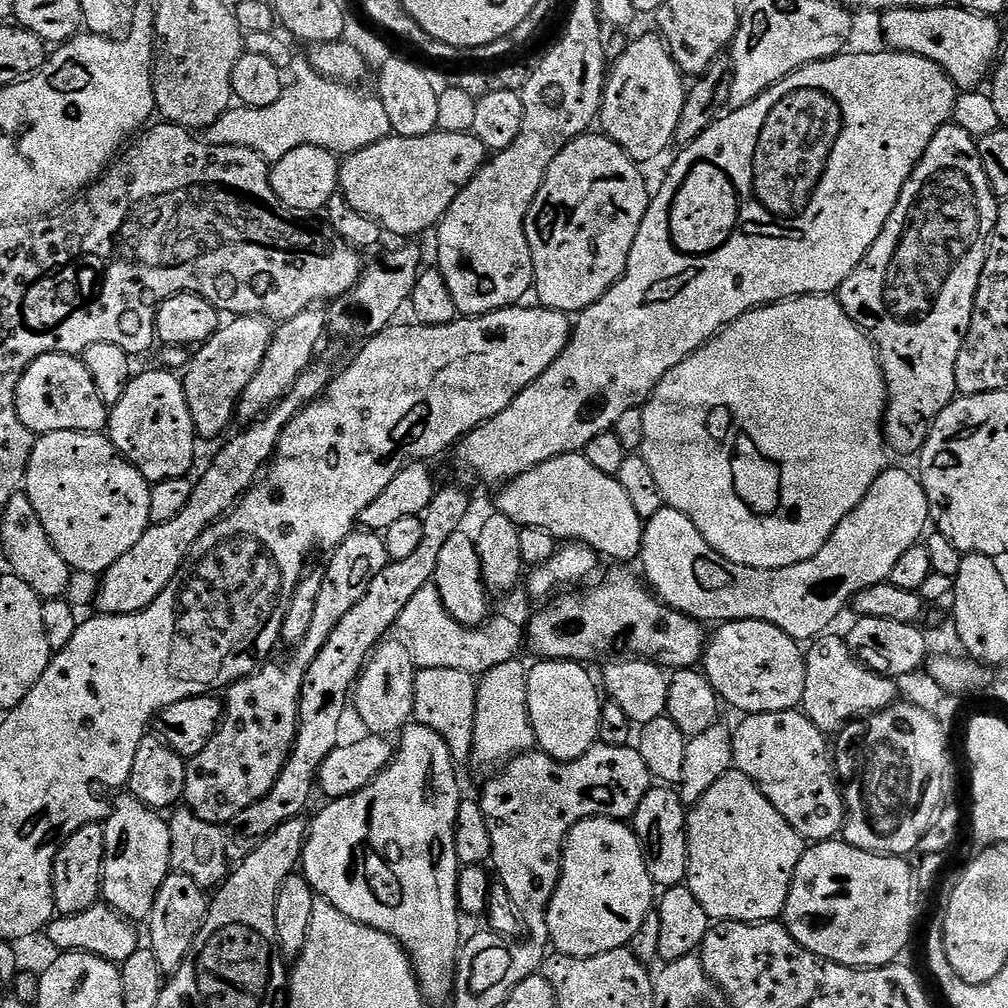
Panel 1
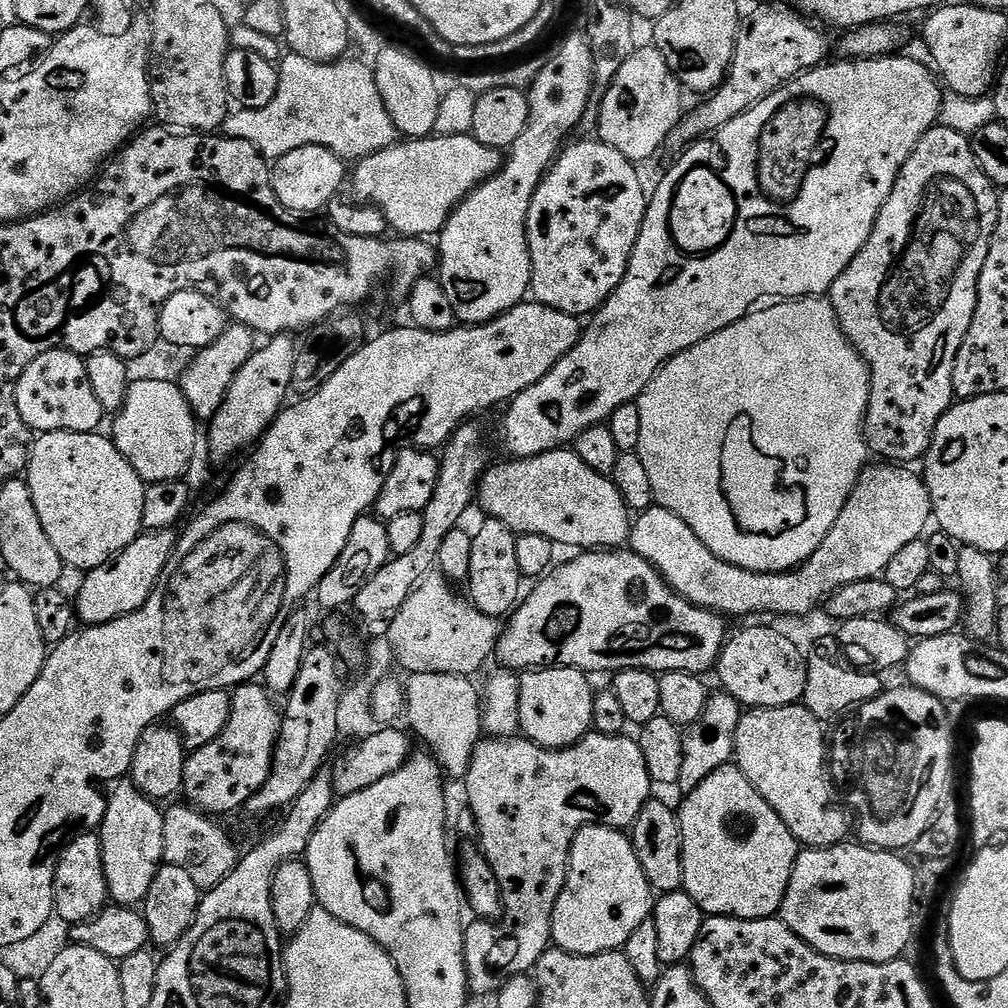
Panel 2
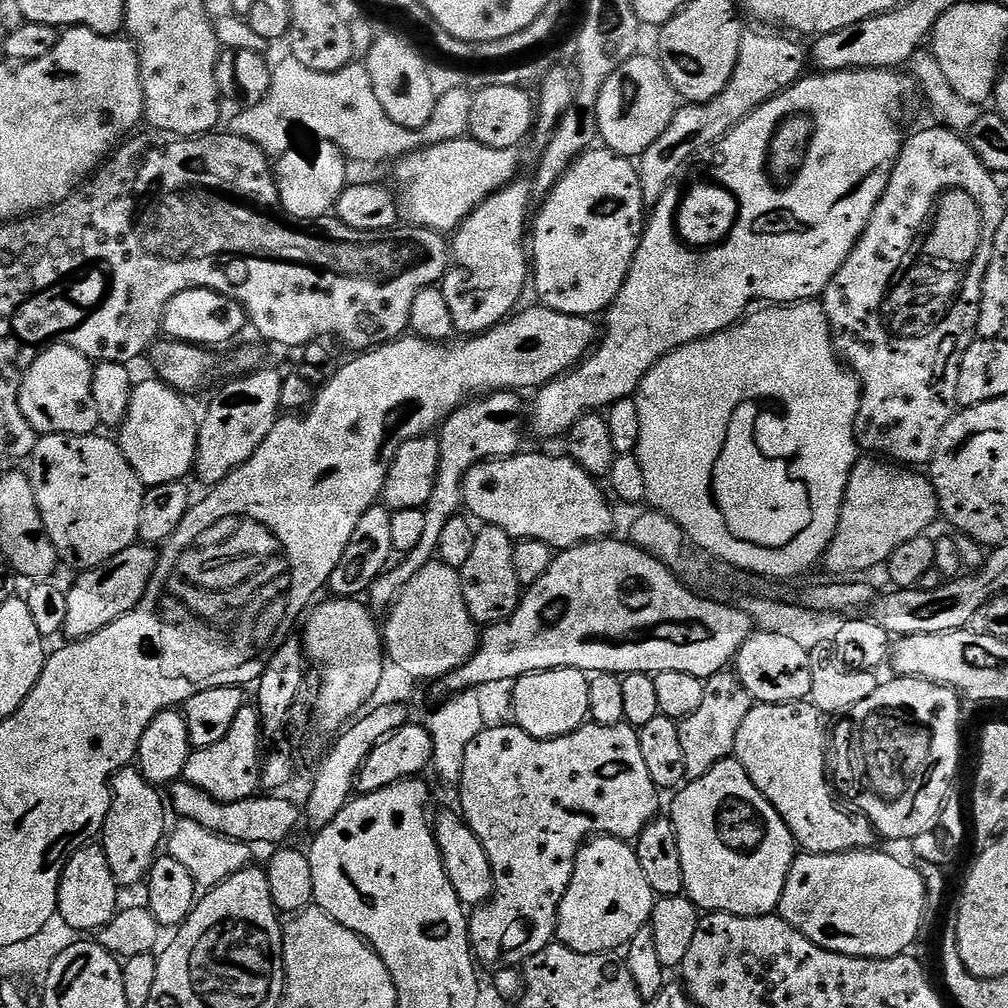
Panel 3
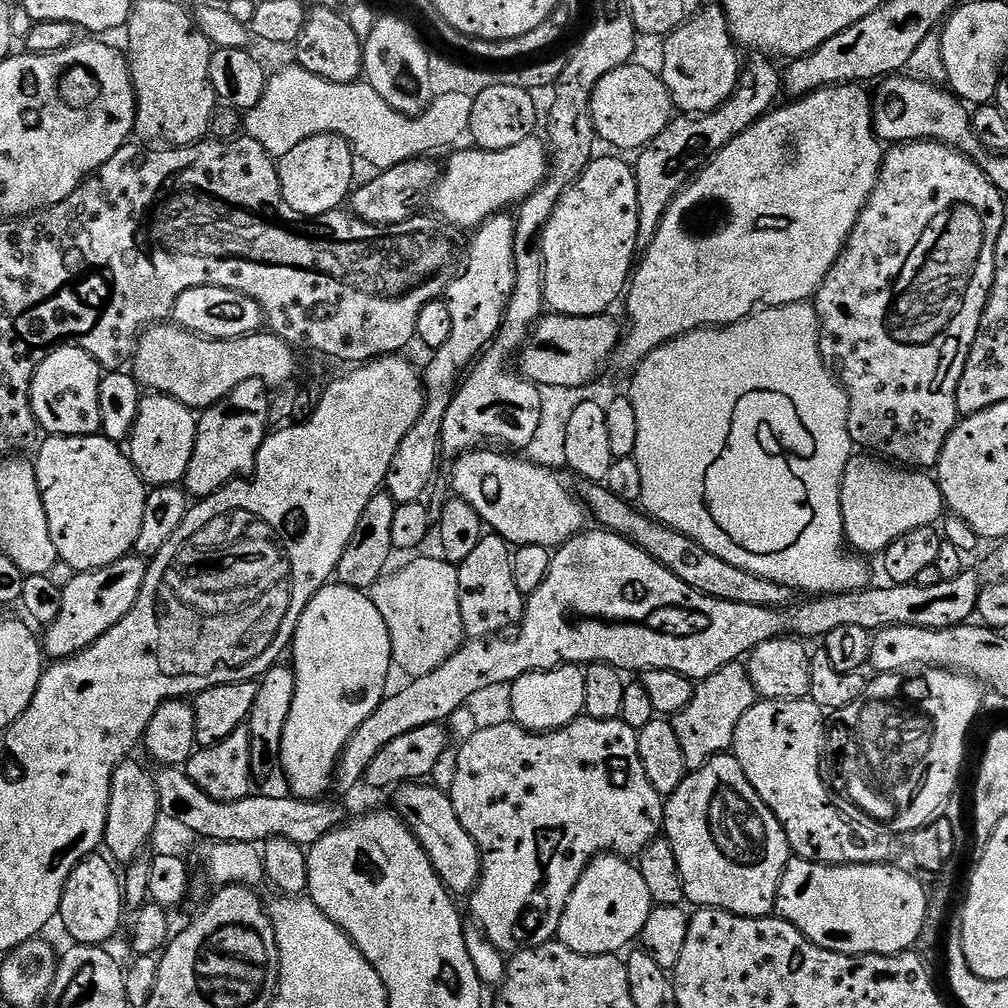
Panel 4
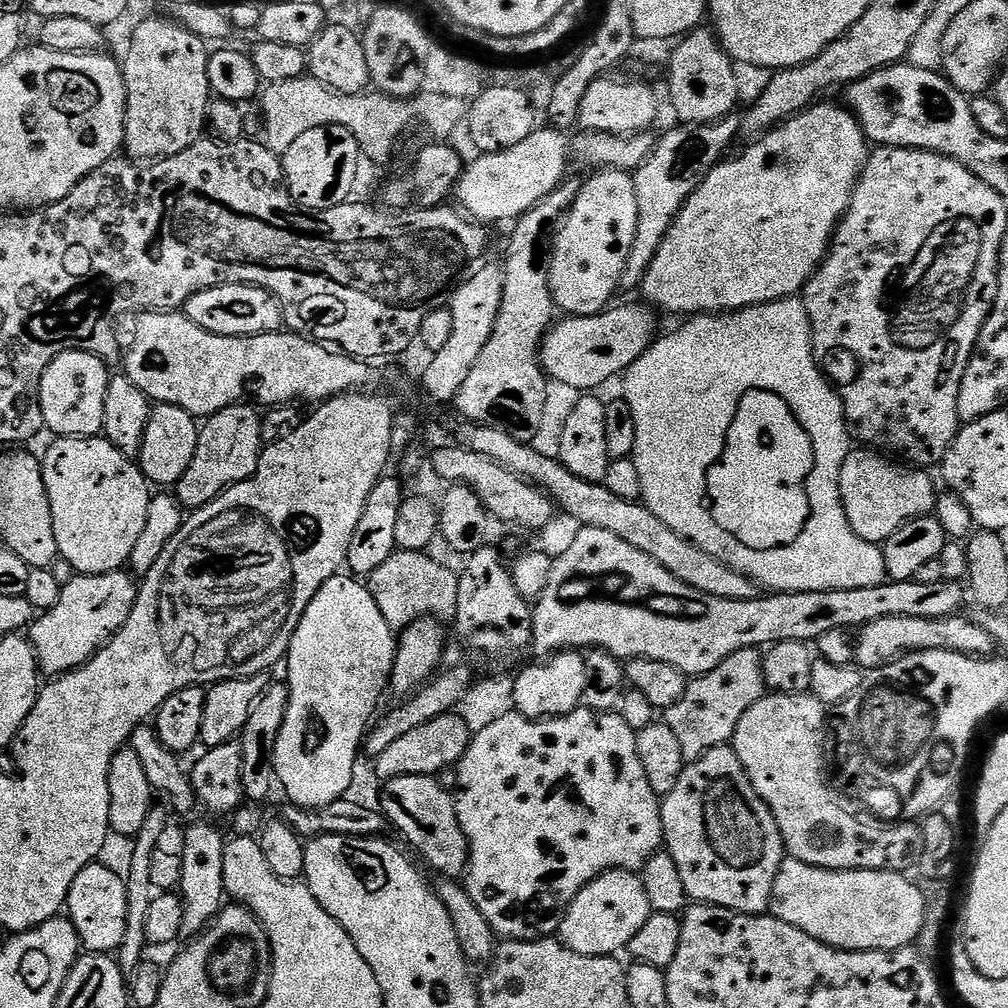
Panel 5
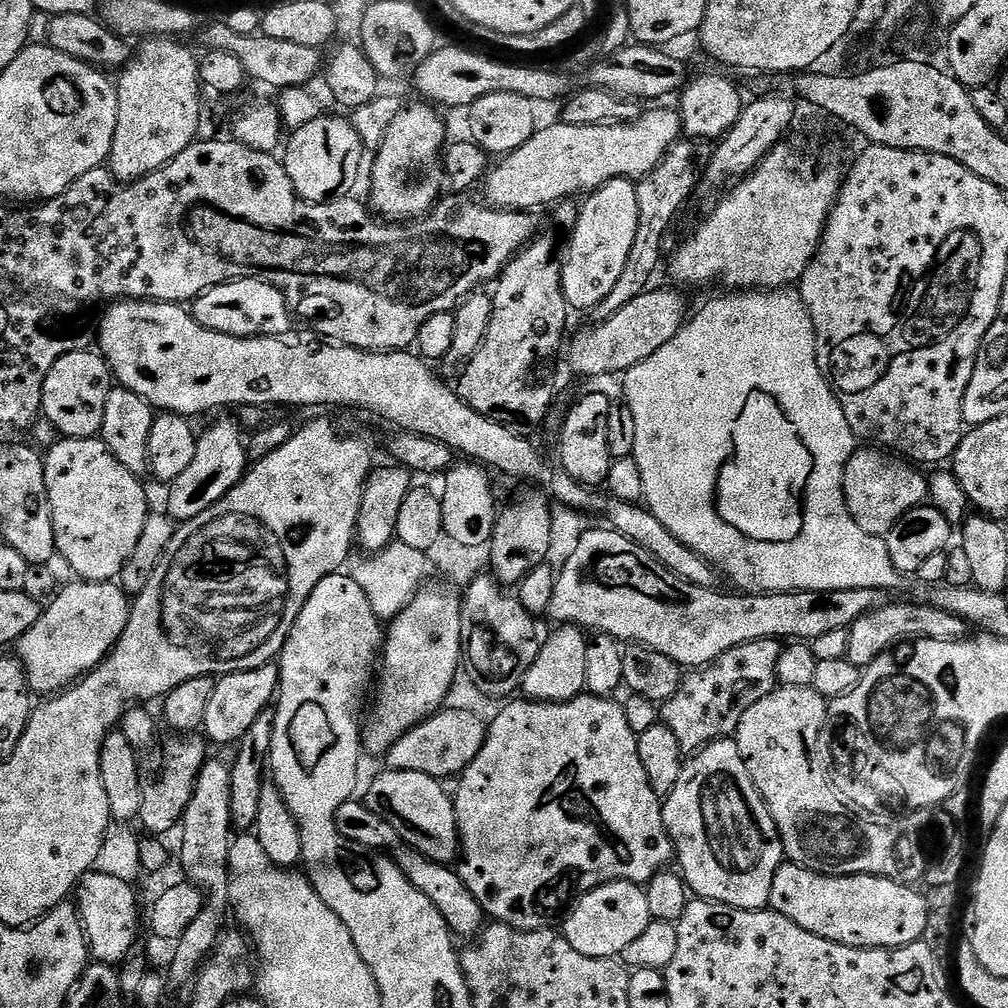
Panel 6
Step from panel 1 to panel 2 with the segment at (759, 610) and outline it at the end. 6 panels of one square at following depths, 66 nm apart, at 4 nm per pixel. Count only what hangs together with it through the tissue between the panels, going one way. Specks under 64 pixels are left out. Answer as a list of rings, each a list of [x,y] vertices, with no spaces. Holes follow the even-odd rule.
[[[876,462],[865,468],[860,475],[860,481],[852,491],[852,497],[842,506],[842,514],[838,514],[838,522],[822,538],[822,546],[814,550],[814,554],[800,567],[790,572],[751,572],[719,558],[708,549],[670,510],[656,506],[651,509],[652,525],[648,528],[648,549],[646,555],[649,562],[660,571],[660,576],[684,600],[705,608],[711,612],[718,612],[725,618],[731,616],[752,616],[755,612],[773,612],[776,616],[808,616],[815,608],[819,609],[825,600],[829,600],[834,593],[842,590],[842,586],[850,586],[854,582],[875,580],[883,577],[886,566],[890,566],[894,554],[907,546],[909,542],[921,539],[925,535],[924,527],[928,520],[933,519],[932,499],[923,479],[911,472],[911,467],[901,466],[896,462]]]

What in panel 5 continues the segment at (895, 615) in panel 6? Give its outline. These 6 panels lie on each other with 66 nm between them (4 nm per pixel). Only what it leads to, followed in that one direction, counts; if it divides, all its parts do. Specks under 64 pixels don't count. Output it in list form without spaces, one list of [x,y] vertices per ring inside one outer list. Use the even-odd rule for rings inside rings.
[[[964,614],[947,616],[946,618],[878,618],[878,622],[870,622],[859,629],[856,636],[857,668],[871,670],[883,668],[893,660],[910,652],[922,650],[946,650],[947,652],[961,652],[967,656],[987,657],[994,648],[994,641],[982,626],[978,626],[975,619],[964,617]]]

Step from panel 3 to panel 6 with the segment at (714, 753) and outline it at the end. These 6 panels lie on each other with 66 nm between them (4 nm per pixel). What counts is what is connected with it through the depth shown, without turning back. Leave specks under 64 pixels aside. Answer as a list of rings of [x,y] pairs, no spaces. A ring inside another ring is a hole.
[[[755,640],[734,650],[726,650],[726,654],[722,654],[713,664],[689,671],[681,679],[676,693],[669,700],[663,701],[660,720],[674,733],[674,738],[678,738],[678,746],[684,753],[695,754],[713,740],[723,740],[735,733],[742,722],[742,714],[746,714],[746,710],[750,710],[754,702],[766,698],[766,694],[770,694],[777,687],[776,667],[781,647],[779,640]]]

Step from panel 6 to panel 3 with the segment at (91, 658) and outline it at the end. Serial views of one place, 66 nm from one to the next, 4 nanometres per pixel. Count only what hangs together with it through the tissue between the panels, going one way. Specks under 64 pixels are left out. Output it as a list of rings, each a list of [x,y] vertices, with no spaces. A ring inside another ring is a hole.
[[[137,542],[102,566],[81,571],[73,589],[68,593],[70,611],[66,613],[63,635],[68,636],[69,641],[85,640],[90,634],[98,634],[98,630],[110,626],[110,622],[136,609],[152,580],[157,559],[155,547]]]

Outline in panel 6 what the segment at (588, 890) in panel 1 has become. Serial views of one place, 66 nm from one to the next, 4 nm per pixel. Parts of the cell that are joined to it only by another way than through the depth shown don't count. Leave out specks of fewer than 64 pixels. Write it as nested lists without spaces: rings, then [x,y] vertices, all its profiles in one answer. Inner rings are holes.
[[[615,880],[583,893],[577,899],[563,921],[565,924],[564,928],[562,927],[562,935],[570,942],[570,946],[574,946],[574,950],[578,950],[578,954],[586,954],[590,958],[616,958],[624,953],[630,942],[634,942],[634,938],[638,938],[638,934],[642,934],[642,930],[646,930],[651,920],[653,919],[643,887],[625,880]]]

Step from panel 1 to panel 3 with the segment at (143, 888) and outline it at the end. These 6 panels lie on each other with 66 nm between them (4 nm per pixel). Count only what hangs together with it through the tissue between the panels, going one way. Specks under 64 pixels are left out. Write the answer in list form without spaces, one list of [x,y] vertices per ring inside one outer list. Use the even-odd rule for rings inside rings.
[[[136,766],[120,769],[112,777],[110,787],[112,801],[104,823],[102,847],[117,885],[136,884],[139,880],[141,883],[147,877],[166,840],[166,828],[164,832],[166,804],[162,799],[161,789],[151,784]]]

